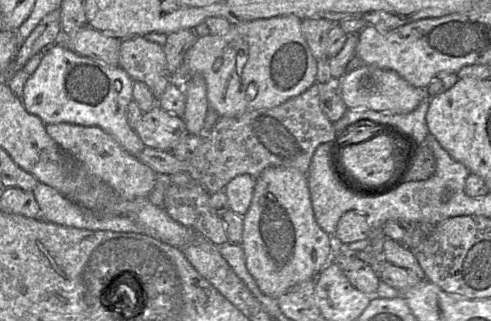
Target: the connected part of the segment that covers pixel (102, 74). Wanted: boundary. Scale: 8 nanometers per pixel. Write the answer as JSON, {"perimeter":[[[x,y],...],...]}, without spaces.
{"perimeter":[[[55,43],[44,51],[38,68],[26,81],[22,102],[26,110],[39,117],[45,125],[72,123],[96,126],[110,134],[131,155],[138,156],[145,145],[127,121],[127,107],[133,100],[133,83],[131,77],[120,66],[111,66],[79,56],[65,46]]]}

